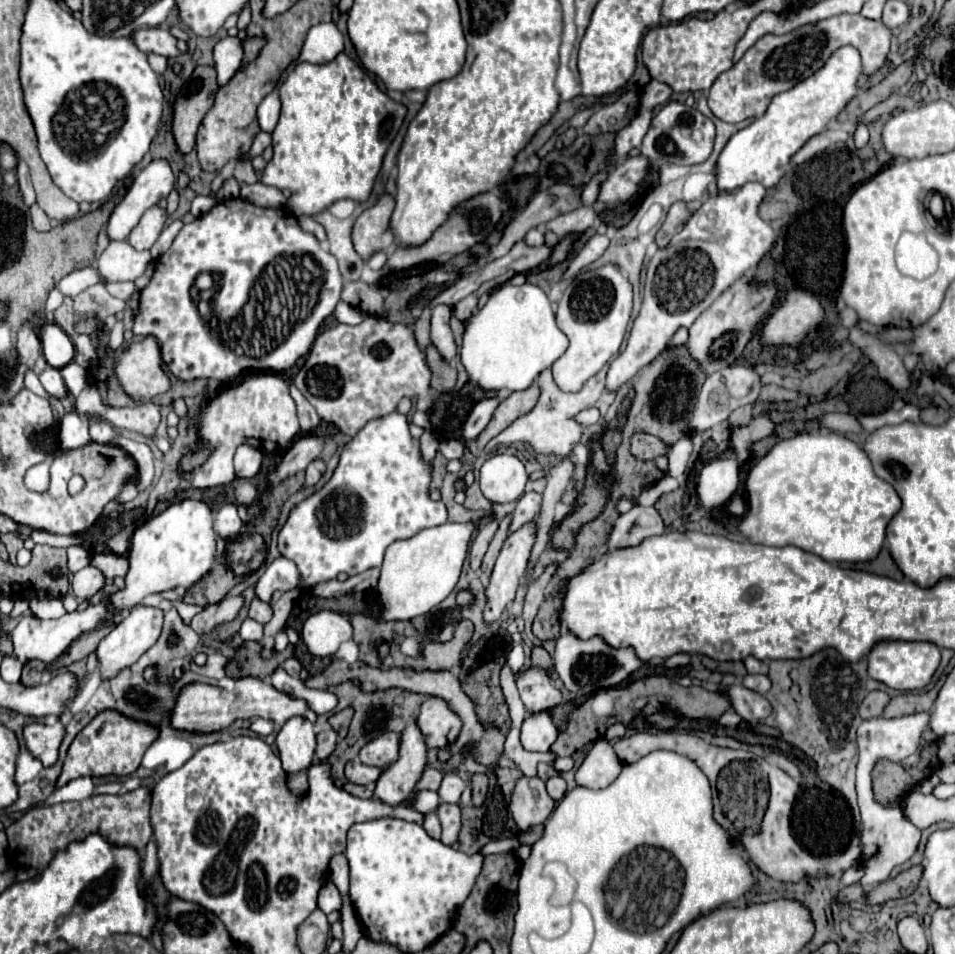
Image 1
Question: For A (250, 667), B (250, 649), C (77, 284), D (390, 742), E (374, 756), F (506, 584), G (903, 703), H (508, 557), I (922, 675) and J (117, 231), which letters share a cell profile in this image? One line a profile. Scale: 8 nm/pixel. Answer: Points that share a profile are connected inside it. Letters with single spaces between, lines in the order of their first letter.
A B
C
D E
F H
G
I
J

